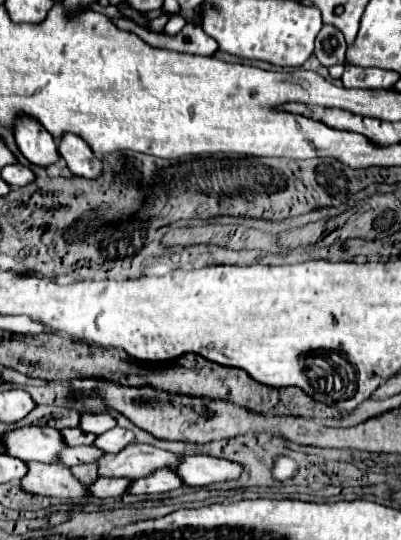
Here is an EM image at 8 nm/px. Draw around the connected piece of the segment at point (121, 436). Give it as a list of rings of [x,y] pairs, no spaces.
[[[114,427],[112,431],[106,431],[104,435],[96,437],[94,447],[100,447],[104,453],[118,453],[118,451],[122,451],[130,441],[134,441],[132,431],[122,429],[122,427]]]

